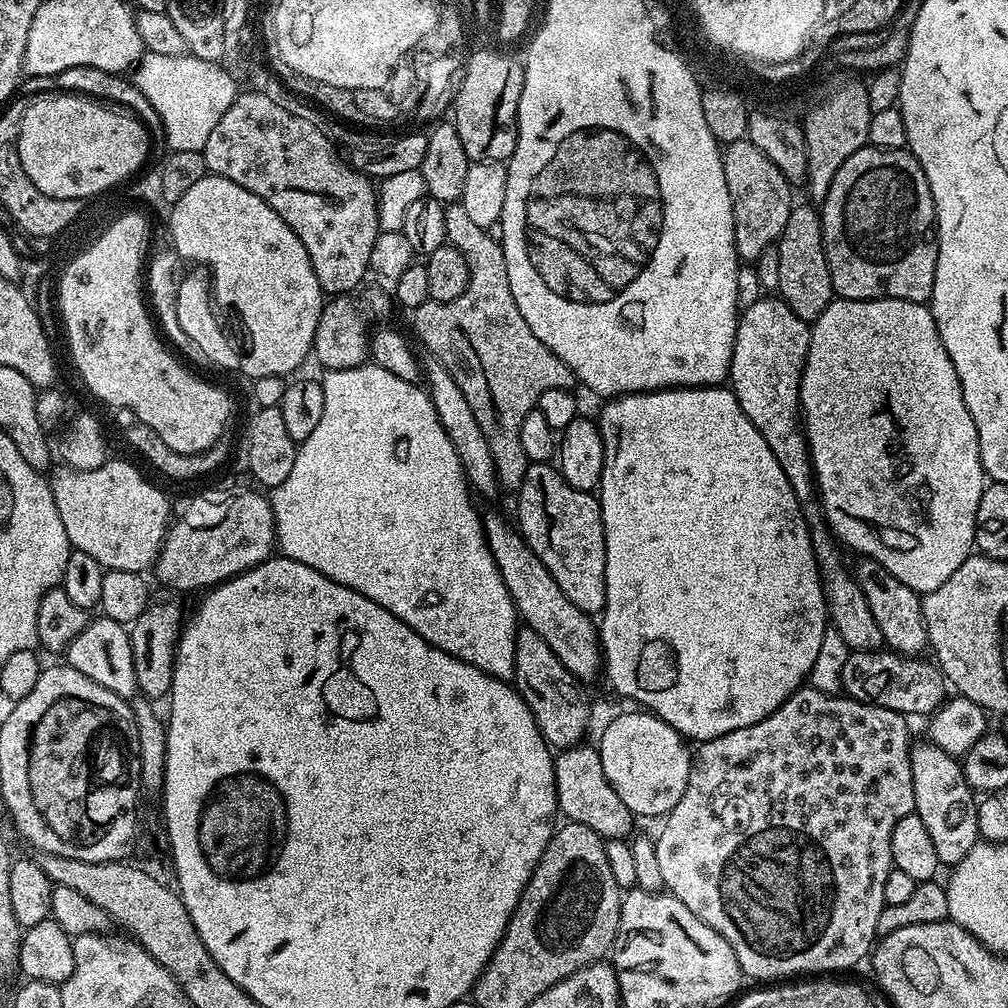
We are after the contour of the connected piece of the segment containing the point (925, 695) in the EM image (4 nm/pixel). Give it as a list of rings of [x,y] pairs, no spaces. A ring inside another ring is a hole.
[[[891,650],[849,651],[839,677],[840,687],[849,697],[867,698],[869,701],[880,703],[884,708],[907,714],[909,717],[927,717],[946,699],[944,673],[935,663],[927,664],[924,658],[905,658],[899,652]]]

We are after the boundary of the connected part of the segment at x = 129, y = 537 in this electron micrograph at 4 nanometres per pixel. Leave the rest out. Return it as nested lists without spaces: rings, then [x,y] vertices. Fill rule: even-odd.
[[[114,458],[99,471],[67,466],[56,470],[50,476],[54,506],[58,506],[58,518],[66,526],[73,549],[90,554],[106,570],[147,573],[155,565],[170,523],[163,490],[155,488],[134,465]]]

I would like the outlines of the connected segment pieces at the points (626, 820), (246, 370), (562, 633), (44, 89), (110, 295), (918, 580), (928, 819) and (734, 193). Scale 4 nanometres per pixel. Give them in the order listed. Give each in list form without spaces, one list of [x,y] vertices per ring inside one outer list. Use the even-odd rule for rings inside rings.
[[[581,742],[572,748],[565,748],[555,757],[556,769],[556,803],[559,811],[564,812],[573,824],[590,826],[605,841],[617,838],[628,838],[633,835],[632,820],[634,813],[631,812],[618,794],[611,788],[607,781],[606,773],[602,768],[602,758],[599,747]]]
[[[211,174],[204,175],[200,181],[191,186],[190,190],[187,190],[186,194],[182,195],[182,198],[178,198],[175,204],[171,205],[170,212],[172,212],[172,217],[168,220],[167,231],[176,237],[172,244],[180,244],[180,252],[188,252],[190,258],[208,260],[208,264],[212,264],[214,275],[216,276],[216,288],[220,288],[220,293],[216,298],[230,301],[234,306],[238,306],[238,314],[244,315],[246,332],[251,334],[254,346],[252,348],[252,356],[245,358],[243,361],[244,365],[239,368],[239,371],[243,375],[248,375],[248,378],[257,376],[291,377],[293,375],[291,372],[304,359],[309,359],[310,353],[313,351],[319,316],[322,314],[326,303],[326,294],[318,286],[318,278],[314,278],[314,266],[310,266],[310,254],[306,254],[306,246],[302,246],[298,234],[294,234],[294,230],[290,230],[290,226],[286,226],[286,222],[282,222],[282,218],[277,212],[270,206],[266,206],[266,202],[262,202],[262,198],[258,198],[258,194],[250,194],[250,190],[246,190],[226,178]]]
[[[486,511],[482,519],[488,549],[498,566],[498,574],[502,574],[502,582],[506,582],[506,590],[510,590],[517,617],[545,639],[566,670],[580,682],[592,680],[596,675],[599,677],[602,672],[602,653],[597,621],[589,613],[578,610],[578,606],[574,606],[574,602],[562,594],[562,586],[554,582],[550,570],[546,570],[538,554],[528,548],[511,519],[506,520],[500,512]]]
[[[71,68],[70,70],[62,70],[55,77],[50,74],[42,74],[41,76],[28,76],[23,81],[22,92],[25,97],[36,98],[41,94],[48,94],[53,91],[52,84],[57,84],[59,91],[64,94],[79,94],[85,98],[95,98],[100,102],[107,102],[112,106],[119,106],[121,109],[127,110],[131,115],[143,124],[148,131],[148,139],[150,141],[150,152],[153,157],[163,157],[169,151],[168,139],[164,133],[162,122],[158,118],[158,114],[154,110],[154,106],[150,106],[150,102],[146,102],[146,98],[142,95],[142,90],[138,90],[131,79],[125,78],[123,75],[107,72],[106,70],[98,70],[97,68]]]
[[[128,216],[128,220],[119,220],[116,228],[110,229],[108,236],[103,236],[100,244],[95,244],[92,252],[84,255],[84,260],[76,260],[76,264],[68,268],[68,276],[64,276],[62,294],[58,298],[60,316],[64,319],[64,332],[68,335],[72,360],[76,363],[85,386],[98,399],[105,400],[116,408],[129,408],[140,419],[137,421],[143,427],[154,430],[154,434],[158,434],[158,438],[162,438],[170,450],[194,454],[214,446],[225,435],[224,427],[232,416],[232,400],[222,389],[187,372],[164,349],[165,341],[150,315],[142,291],[142,269],[146,264],[144,247],[148,244],[148,233],[150,226],[144,220]]]
[[[836,298],[826,306],[826,310],[822,310],[811,329],[810,350],[800,383],[800,411],[804,435],[808,438],[812,471],[816,478],[818,503],[824,509],[824,519],[832,529],[832,535],[845,549],[853,548],[856,554],[868,556],[874,562],[886,566],[886,570],[890,570],[894,578],[906,582],[906,586],[910,586],[915,592],[923,594],[938,590],[938,586],[942,586],[942,582],[946,582],[946,578],[950,578],[950,574],[954,574],[954,570],[958,570],[958,566],[962,566],[962,562],[966,562],[966,558],[973,555],[978,502],[986,487],[986,477],[980,457],[978,426],[974,426],[970,410],[966,410],[966,398],[962,394],[954,362],[950,362],[950,354],[946,354],[946,346],[942,346],[942,338],[932,317],[932,309],[927,303],[919,304],[909,300]]]
[[[933,744],[915,745],[908,760],[912,771],[914,815],[922,818],[926,825],[941,865],[955,866],[970,854],[978,841],[978,800],[966,782],[964,765],[957,757],[949,756]]]
[[[746,138],[723,149],[722,170],[726,174],[726,190],[730,190],[730,206],[734,214],[736,255],[744,262],[756,261],[764,249],[775,245],[783,234],[794,205],[793,185],[789,184],[782,170],[778,170],[778,166],[774,166],[774,162]]]

